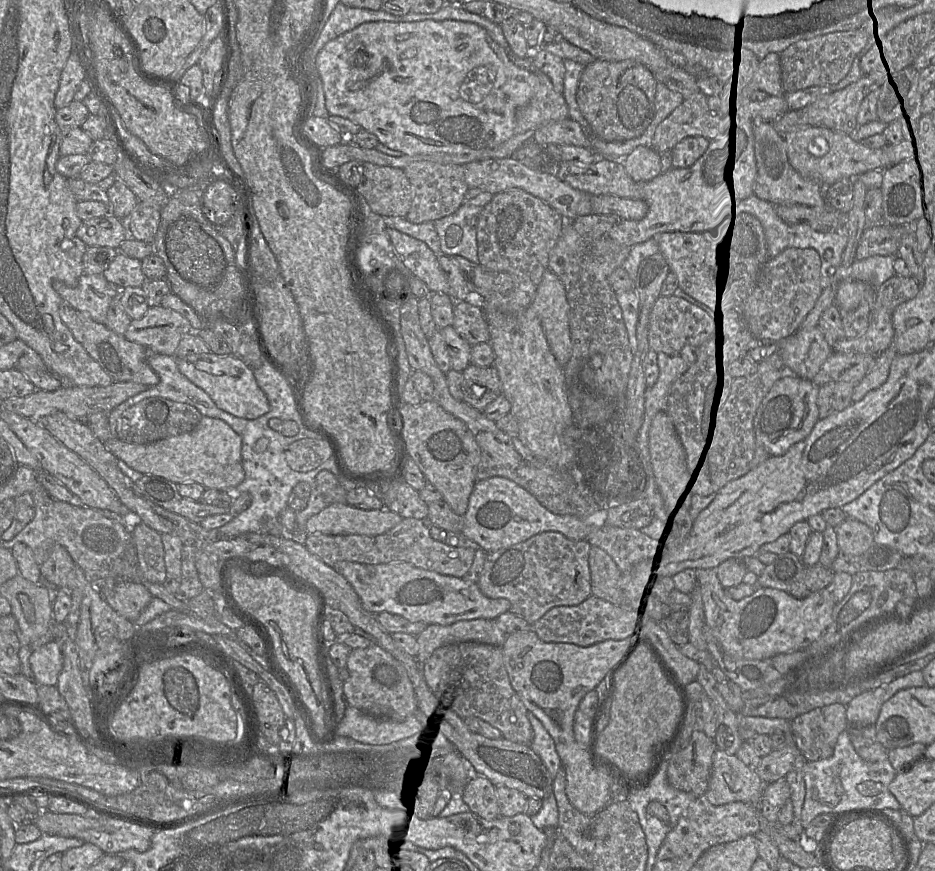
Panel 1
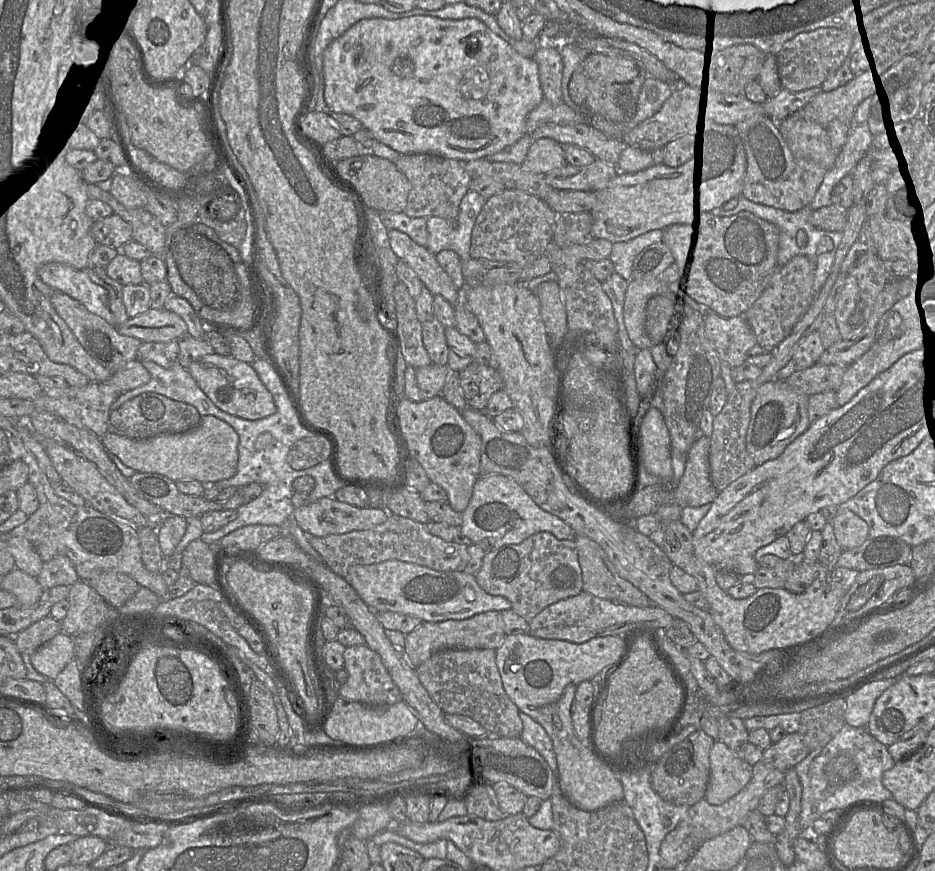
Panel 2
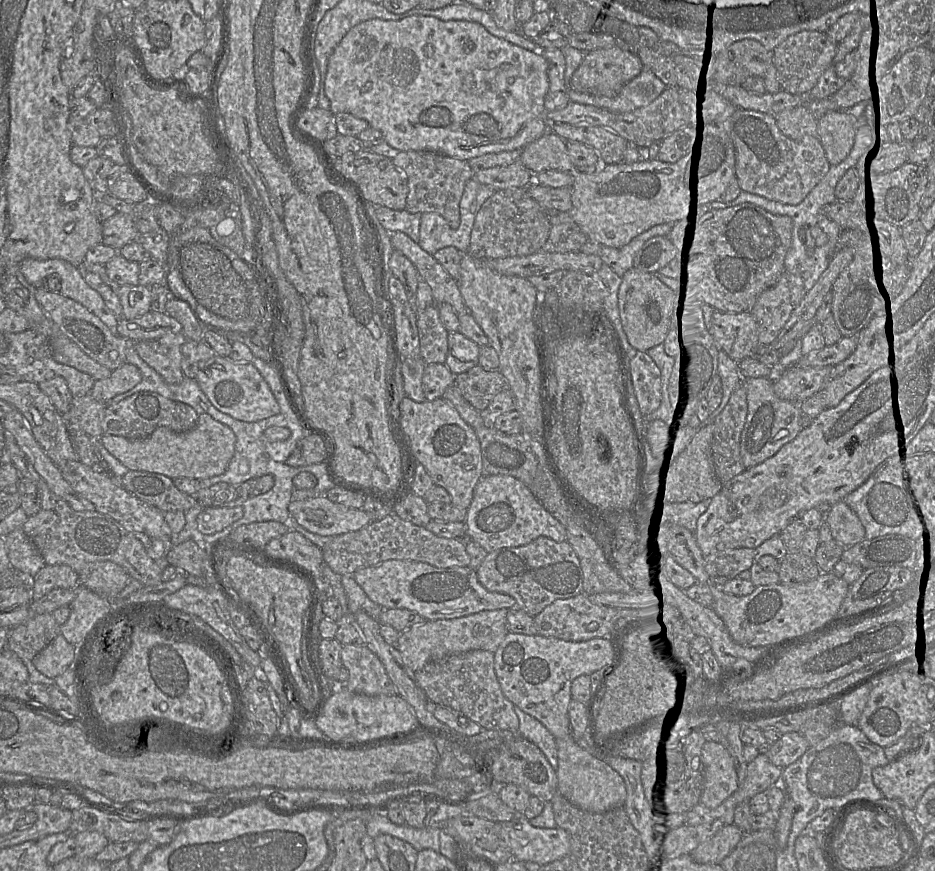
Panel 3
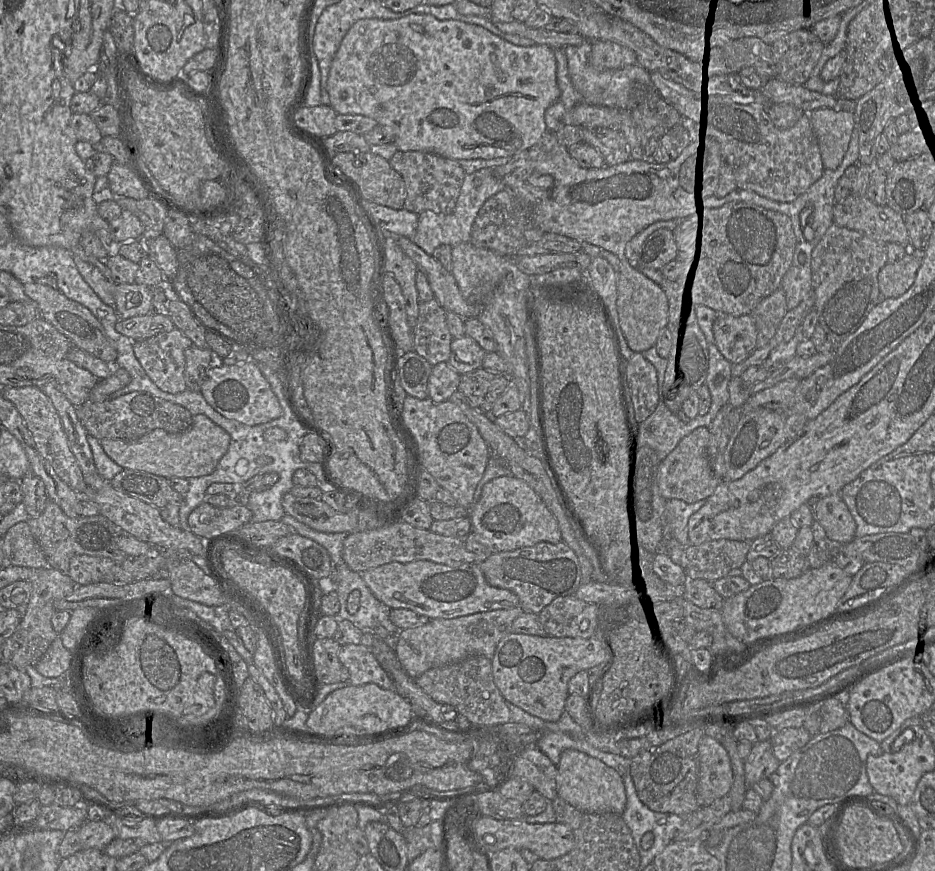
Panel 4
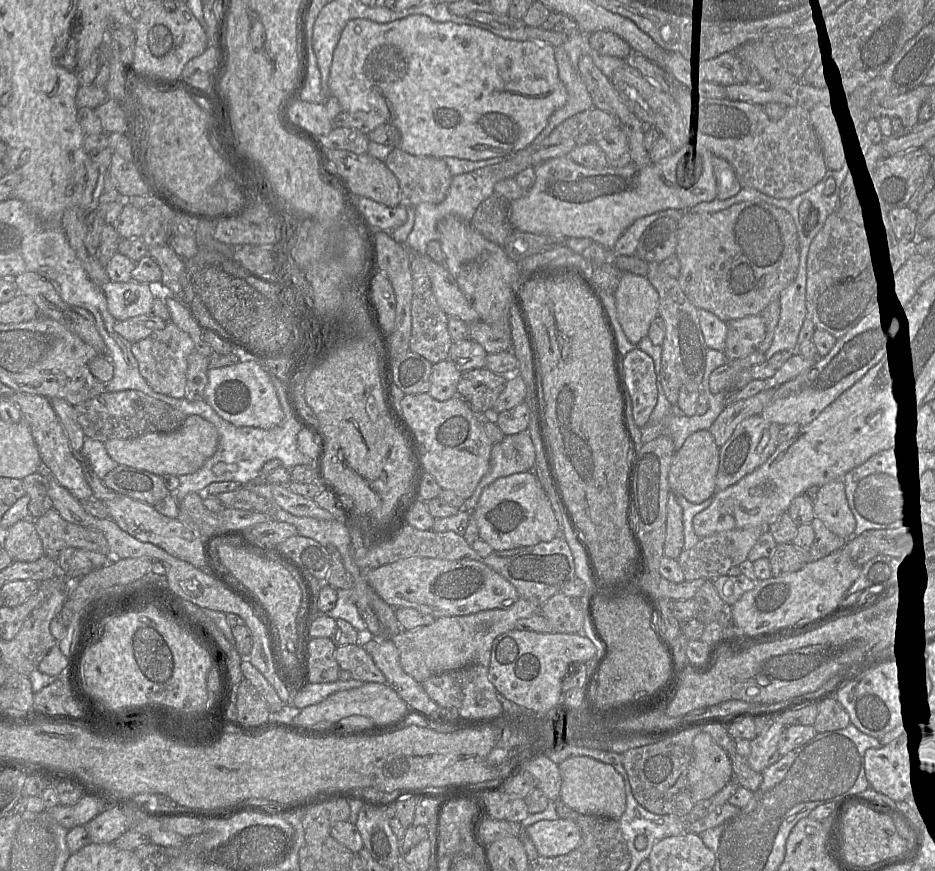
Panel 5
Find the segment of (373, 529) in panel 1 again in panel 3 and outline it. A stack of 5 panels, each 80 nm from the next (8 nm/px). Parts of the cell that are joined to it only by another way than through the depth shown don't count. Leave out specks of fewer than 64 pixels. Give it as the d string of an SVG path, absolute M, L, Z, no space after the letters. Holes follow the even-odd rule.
M325 495L292 501L288 512L300 526L321 536L337 536L356 531L372 522L370 515L363 509L332 502Z

